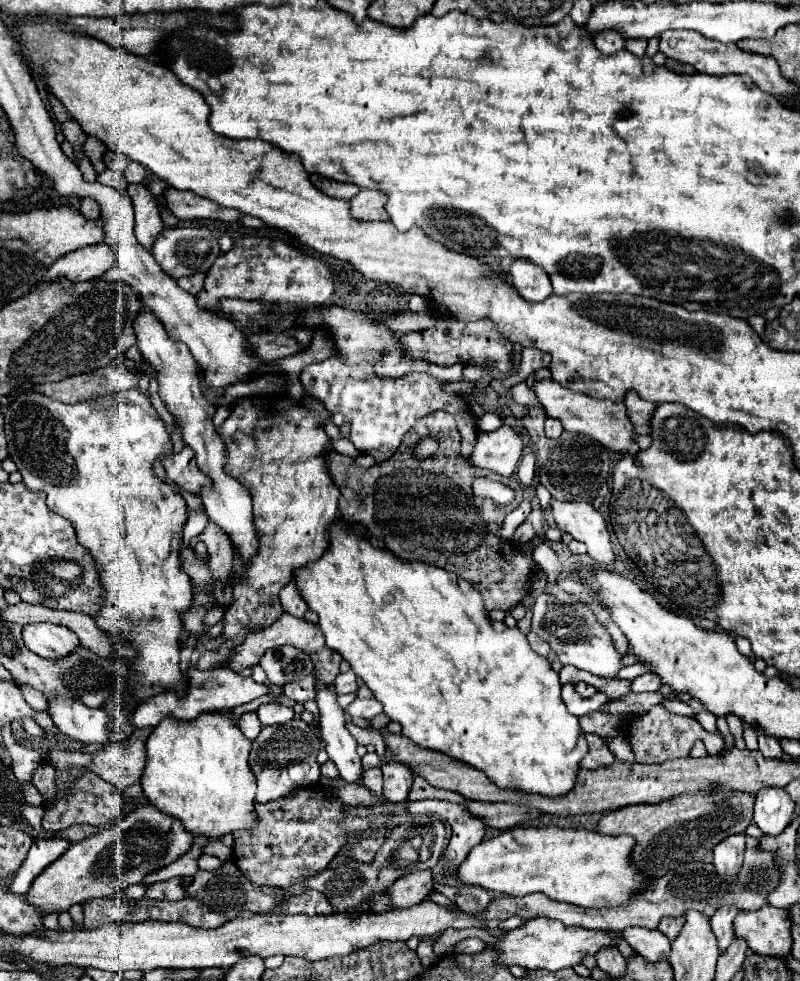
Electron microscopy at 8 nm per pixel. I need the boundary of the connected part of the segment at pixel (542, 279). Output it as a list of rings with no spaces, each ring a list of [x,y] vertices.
[[[514,261],[510,265],[512,285],[520,293],[520,297],[528,303],[540,303],[552,295],[552,285],[548,275],[538,265],[528,265],[528,261]]]

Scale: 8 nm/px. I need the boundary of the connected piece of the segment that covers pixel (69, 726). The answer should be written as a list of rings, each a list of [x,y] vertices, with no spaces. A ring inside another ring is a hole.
[[[52,695],[48,701],[48,715],[62,733],[76,741],[82,741],[86,745],[108,743],[106,725],[110,717],[104,713],[104,709],[90,709],[86,705],[80,705],[78,699]]]

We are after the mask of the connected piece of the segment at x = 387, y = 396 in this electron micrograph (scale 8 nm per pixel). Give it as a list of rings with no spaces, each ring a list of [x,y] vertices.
[[[336,357],[312,363],[302,369],[300,383],[306,393],[320,401],[330,413],[342,413],[346,423],[352,429],[350,441],[362,455],[372,455],[376,463],[388,461],[400,447],[402,437],[414,427],[414,423],[434,411],[450,413],[460,431],[460,455],[470,461],[472,449],[478,437],[476,417],[470,411],[466,399],[456,393],[442,389],[442,383],[432,375],[408,375],[402,379],[392,377],[352,377],[352,369],[346,369],[344,363],[338,363]]]

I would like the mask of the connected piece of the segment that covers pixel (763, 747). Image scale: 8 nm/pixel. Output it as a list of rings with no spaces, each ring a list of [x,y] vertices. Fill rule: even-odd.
[[[758,733],[758,743],[760,743],[760,751],[765,757],[779,760],[782,758],[783,750],[774,737],[770,739],[770,737],[764,737],[762,733]]]

